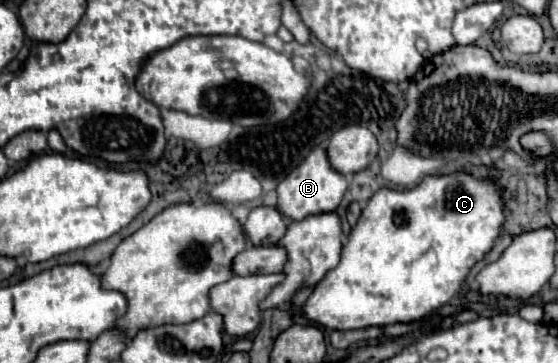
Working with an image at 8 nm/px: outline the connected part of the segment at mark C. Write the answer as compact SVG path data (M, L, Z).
M456 172L456 174L448 174L448 176L426 176L416 188L412 190L388 190L382 188L378 190L370 202L366 204L366 208L362 210L356 226L352 226L348 240L342 246L342 260L336 268L332 268L312 290L312 294L308 296L308 300L302 306L304 318L308 318L310 322L316 322L328 330L364 330L368 326L386 326L386 324L396 324L396 322L414 322L420 320L424 316L430 316L436 308L448 304L460 290L464 278L468 276L470 268L476 264L476 260L482 260L484 254L492 248L492 244L498 240L500 236L500 226L504 222L504 206L500 202L498 196L498 188L494 186L492 180L476 180L474 176L466 174L466 172Z

